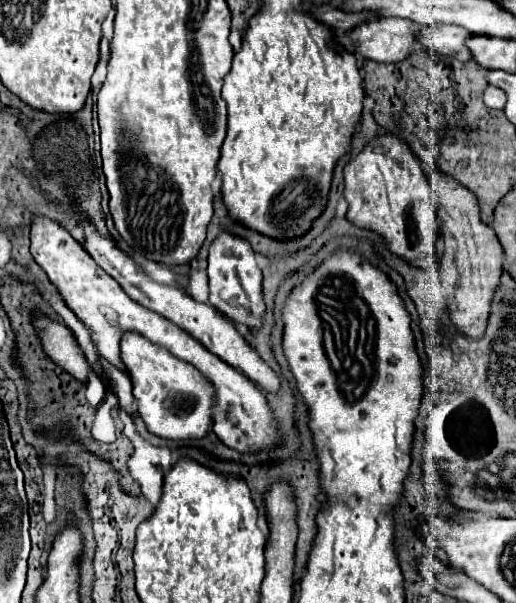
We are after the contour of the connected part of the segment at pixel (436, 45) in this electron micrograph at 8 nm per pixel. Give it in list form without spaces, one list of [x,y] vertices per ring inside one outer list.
[[[438,24],[438,26],[420,28],[418,40],[436,54],[446,54],[456,60],[472,60],[472,54],[466,46],[466,38],[470,36],[472,34],[468,30],[462,30],[462,26]]]

